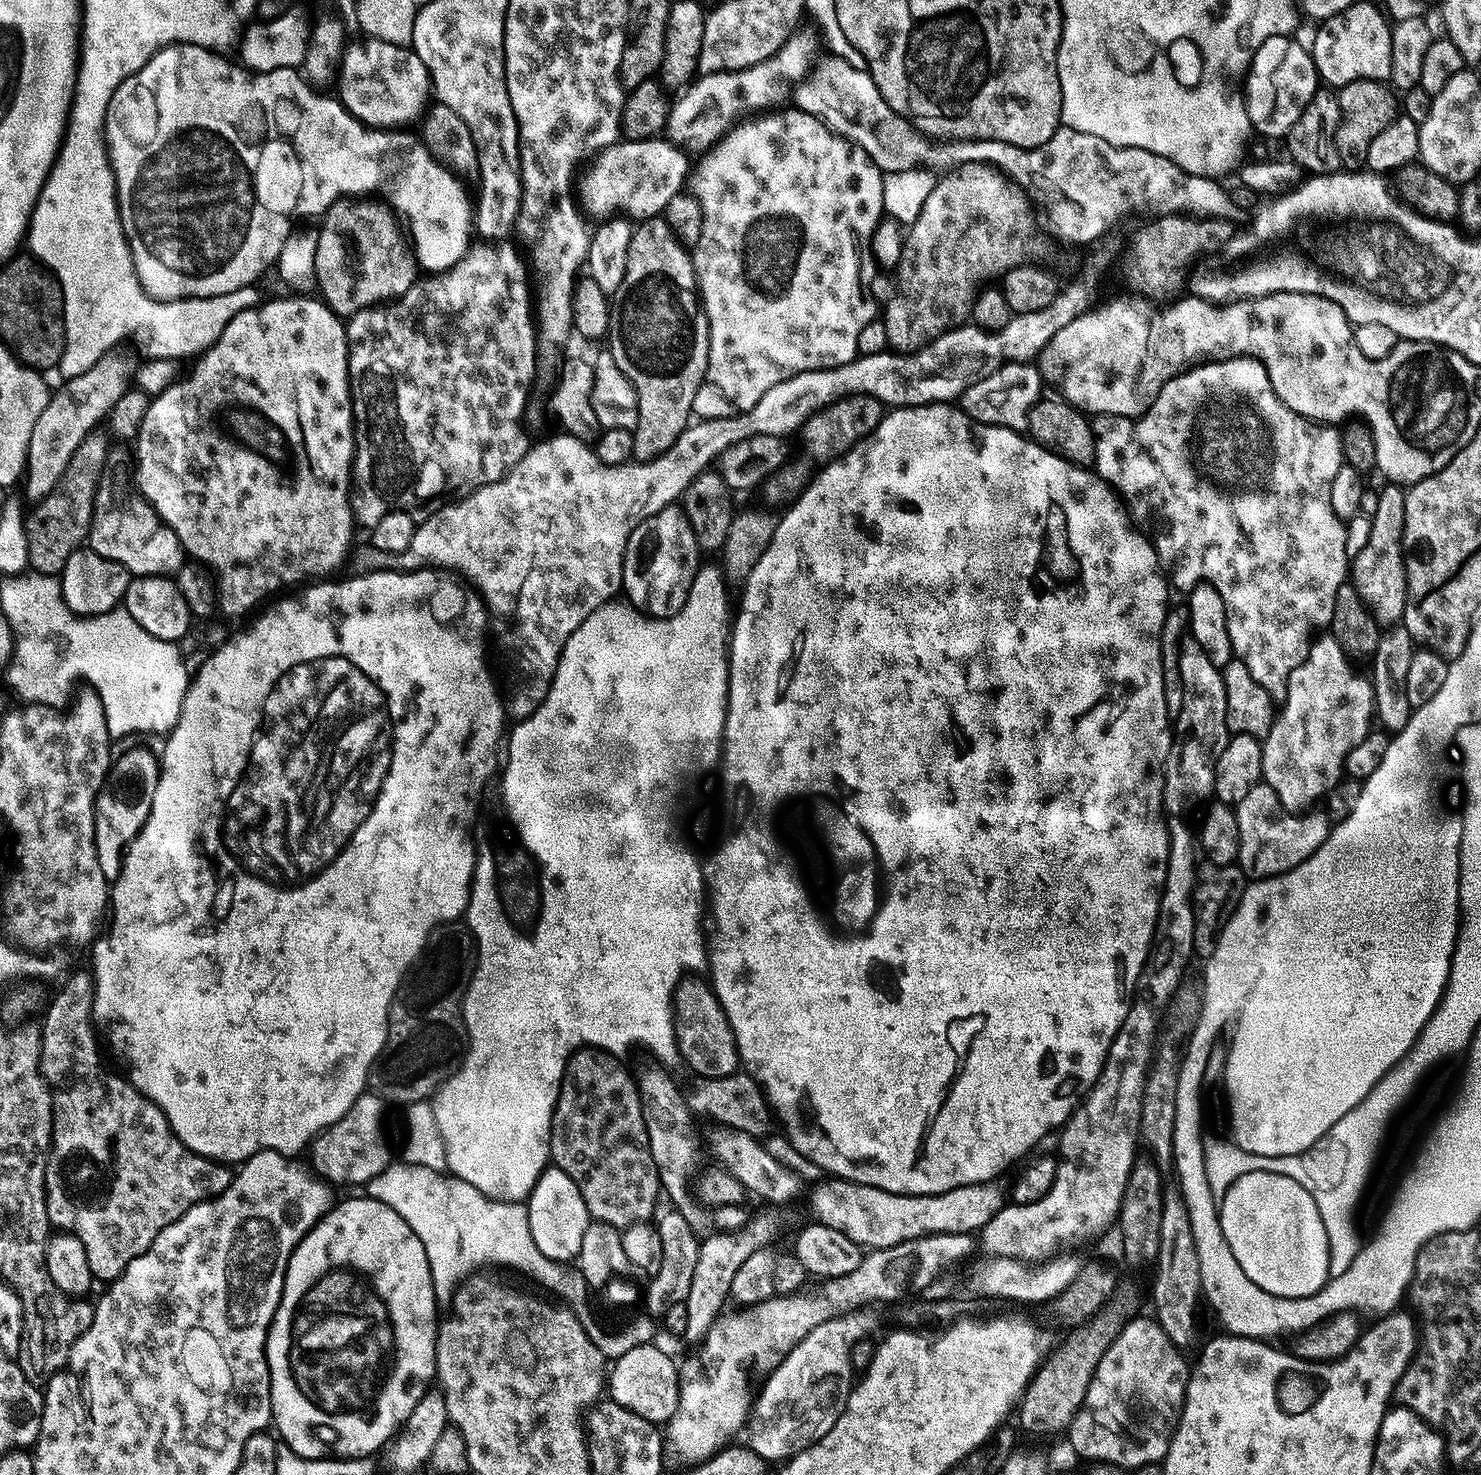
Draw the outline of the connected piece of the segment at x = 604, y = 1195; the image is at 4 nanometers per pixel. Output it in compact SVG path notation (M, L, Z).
M589 1046L577 1048L569 1056L564 1077L560 1079L556 1108L552 1112L552 1133L548 1143L551 1163L562 1169L574 1186L578 1186L589 1217L621 1230L635 1222L645 1221L655 1210L656 1199L662 1196L660 1175L654 1166L654 1154L650 1154L650 1138L646 1134L638 1080L628 1073L622 1061L619 1055L604 1048Z

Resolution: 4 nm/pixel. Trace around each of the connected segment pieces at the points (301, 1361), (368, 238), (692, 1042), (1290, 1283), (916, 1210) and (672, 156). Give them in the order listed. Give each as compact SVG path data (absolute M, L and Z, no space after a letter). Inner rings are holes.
M361 1194L357 1200L344 1200L325 1212L324 1217L304 1235L302 1242L290 1254L286 1274L282 1282L282 1294L278 1306L274 1310L274 1318L268 1327L266 1334L266 1362L270 1370L270 1402L272 1403L272 1424L277 1433L288 1432L292 1436L304 1436L308 1428L313 1428L320 1436L328 1436L332 1448L337 1457L353 1458L352 1456L368 1456L376 1452L384 1444L384 1436L395 1437L404 1427L411 1412L418 1405L419 1400L436 1376L436 1333L438 1331L438 1319L436 1311L438 1305L434 1294L434 1282L430 1278L430 1262L426 1258L426 1246L422 1246L422 1238L410 1230L410 1226L390 1206L373 1200L367 1195ZM330 1320L348 1320L358 1328L356 1334L352 1334L344 1344L338 1346L322 1346L322 1348L308 1348L304 1346L304 1338L312 1332L308 1328L318 1328L318 1324L326 1324Z
M383 203L381 208L372 208L372 206L350 208L350 210L356 210L356 212L350 212L350 216L354 216L356 220L364 220L366 230L364 230L364 250L362 250L364 252L364 276L358 276L360 278L358 290L356 290L354 302L346 306L346 318L350 318L350 310L360 312L361 309L374 306L387 298L400 296L418 279L418 261L408 244L400 248L401 240L396 240L396 234L402 230L402 224L400 220L394 224L392 224L394 220L388 220L388 214L393 209L389 208L384 212L387 206L387 203ZM372 236L380 236L380 248L372 244Z
M688 974L677 984L672 995L672 1018L675 1020L676 1051L692 1072L704 1080L733 1075L740 1064L734 1030L722 1010L711 983L700 974Z
M1238 1174L1224 1180L1224 1188L1228 1190L1222 1192L1222 1234L1243 1273L1258 1280L1260 1292L1276 1300L1296 1302L1318 1296L1332 1286L1328 1228L1322 1226L1317 1208L1296 1208L1294 1180L1276 1174ZM1290 1238L1296 1240L1296 1248L1300 1240L1300 1252L1292 1252Z
M824 1178L824 1181L812 1192L812 1212L819 1223L830 1226L846 1238L850 1238L865 1249L889 1248L902 1242L917 1240L923 1236L943 1238L946 1234L979 1233L989 1222L1006 1207L1006 1192L999 1188L999 1183L967 1184L954 1190L946 1190L933 1196L903 1196L890 1194L886 1190L878 1190L869 1184L855 1184L852 1180Z
M653 138L650 140L624 140L608 145L607 148L599 149L595 153L600 162L593 169L589 180L584 181L584 200L586 204L583 211L598 218L611 218L617 214L623 214L636 222L643 222L649 218L656 218L661 215L670 202L670 198L681 195L683 186L686 184L686 177L690 172L690 160L688 160L683 151L677 148L664 138Z

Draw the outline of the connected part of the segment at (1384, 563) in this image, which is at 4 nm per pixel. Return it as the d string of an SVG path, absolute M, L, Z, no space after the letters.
M1391 482L1383 486L1376 509L1370 512L1370 538L1366 538L1366 546L1362 546L1360 553L1351 557L1350 583L1378 625L1396 626L1403 621L1404 597L1408 590L1404 573L1405 489Z

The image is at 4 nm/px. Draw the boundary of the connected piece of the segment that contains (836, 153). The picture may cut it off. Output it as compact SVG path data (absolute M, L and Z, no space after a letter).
M789 106L781 112L765 111L756 114L753 120L733 123L730 128L703 153L700 161L695 161L690 172L690 195L701 210L701 234L695 248L691 249L691 271L696 272L696 284L700 287L700 300L704 303L704 316L708 319L706 334L710 338L708 351L707 383L718 386L726 398L730 398L733 409L747 410L778 382L794 378L799 372L817 372L819 368L837 368L855 360L858 353L858 334L870 321L877 319L878 304L868 293L868 283L876 276L876 264L872 261L872 235L876 223L884 210L884 176L857 144L847 140L838 132L833 132L823 120L803 112L801 108Z

